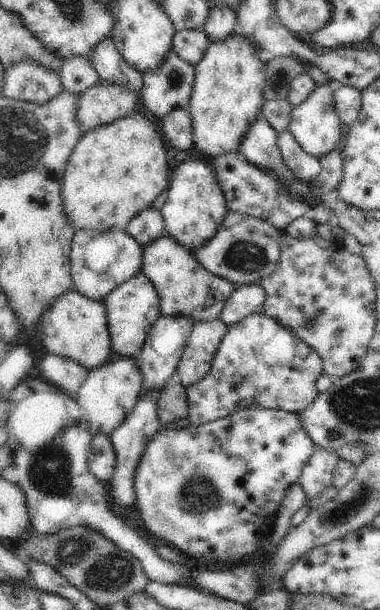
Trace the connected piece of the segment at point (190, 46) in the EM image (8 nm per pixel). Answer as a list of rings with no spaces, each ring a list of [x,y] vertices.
[[[205,29],[177,31],[174,51],[190,64],[198,66],[206,58],[212,43]]]

